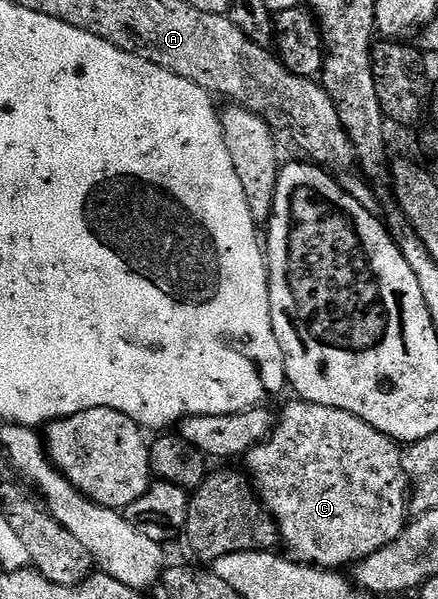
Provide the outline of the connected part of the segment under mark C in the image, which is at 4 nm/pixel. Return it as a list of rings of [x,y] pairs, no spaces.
[[[293,399],[282,409],[282,414],[277,414],[274,422],[274,428],[270,431],[270,436],[262,441],[256,447],[252,447],[244,455],[246,461],[245,472],[252,482],[255,493],[258,494],[263,505],[274,517],[278,525],[278,535],[281,544],[286,544],[285,552],[296,561],[306,565],[322,566],[324,569],[337,570],[342,565],[353,566],[355,563],[362,561],[365,557],[370,557],[380,547],[386,547],[392,543],[407,527],[408,524],[408,486],[404,467],[402,466],[402,449],[399,442],[393,441],[388,435],[376,431],[364,419],[352,415],[348,411],[340,411],[336,407],[324,407],[311,401]]]

